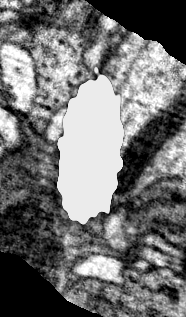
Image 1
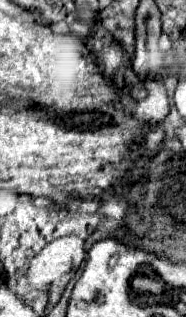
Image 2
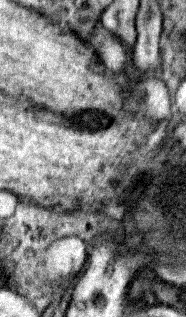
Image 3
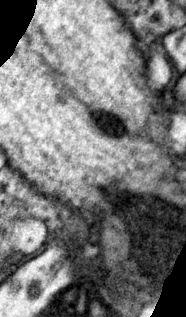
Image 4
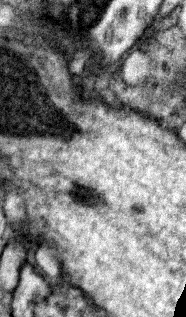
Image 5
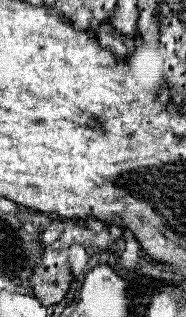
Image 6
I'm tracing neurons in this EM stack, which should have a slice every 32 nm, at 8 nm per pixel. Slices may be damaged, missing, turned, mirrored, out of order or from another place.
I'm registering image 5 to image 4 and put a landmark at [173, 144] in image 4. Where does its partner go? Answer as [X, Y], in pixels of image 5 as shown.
[18, 191]

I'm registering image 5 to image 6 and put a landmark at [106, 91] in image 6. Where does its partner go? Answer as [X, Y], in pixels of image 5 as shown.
[64, 221]

